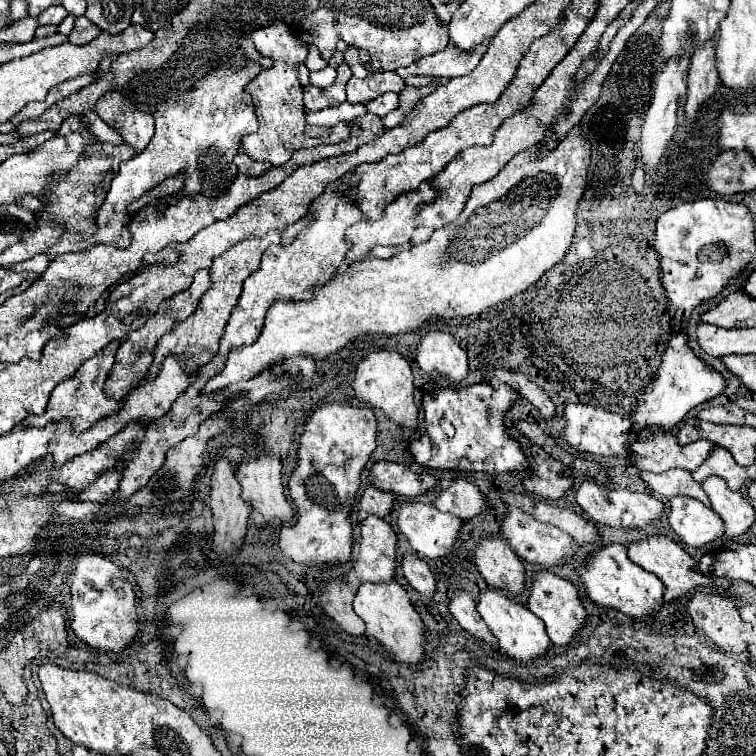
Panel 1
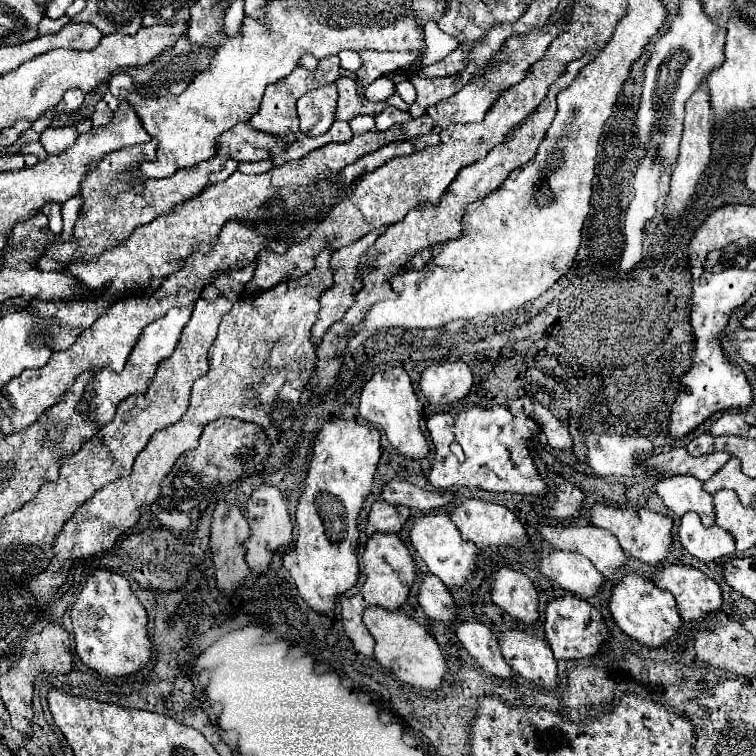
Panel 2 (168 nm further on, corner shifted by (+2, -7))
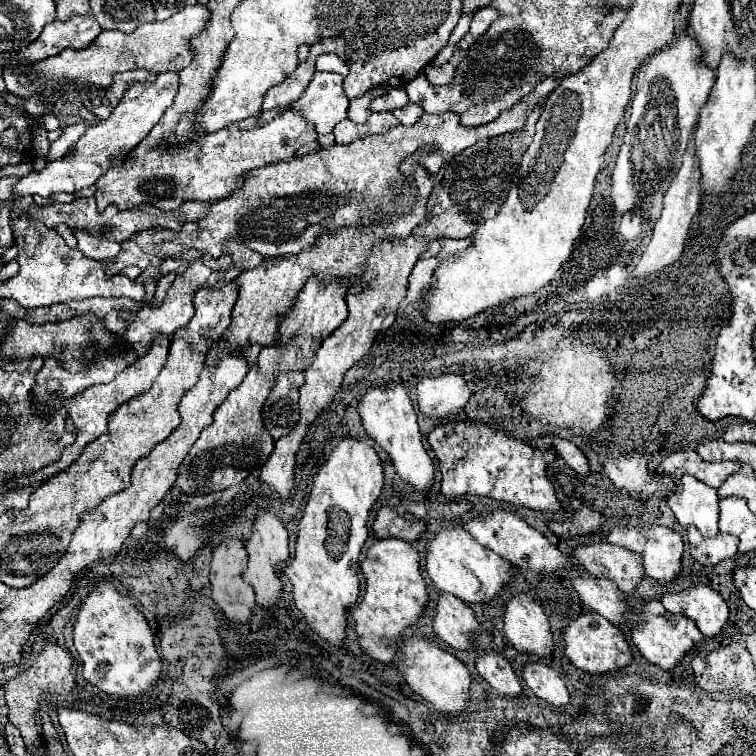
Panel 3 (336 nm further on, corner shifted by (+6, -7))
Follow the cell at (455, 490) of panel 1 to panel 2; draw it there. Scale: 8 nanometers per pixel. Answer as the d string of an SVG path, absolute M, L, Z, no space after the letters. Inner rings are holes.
M472 498L472 500L466 500L464 504L460 504L458 508L454 508L454 512L450 514L450 520L460 530L462 540L474 542L478 546L514 546L514 548L520 548L524 552L534 550L530 544L530 538L526 534L524 524L506 506Z

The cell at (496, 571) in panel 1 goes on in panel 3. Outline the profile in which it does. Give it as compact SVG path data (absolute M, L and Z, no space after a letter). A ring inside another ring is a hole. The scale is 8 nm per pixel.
M512 594L504 604L504 632L520 650L546 658L554 650L552 632L542 606L528 594Z

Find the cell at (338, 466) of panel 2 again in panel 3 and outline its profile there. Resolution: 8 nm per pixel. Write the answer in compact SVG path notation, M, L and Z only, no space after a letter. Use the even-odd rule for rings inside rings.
M340 438L336 448L330 452L328 460L320 466L318 474L314 476L312 492L306 502L302 520L298 524L298 538L296 538L296 554L294 560L284 568L284 574L290 578L292 594L296 608L306 616L310 628L318 632L324 640L330 644L342 646L344 630L346 630L346 606L352 604L360 594L360 580L358 580L358 556L362 552L362 546L368 538L368 514L376 498L380 496L384 486L382 476L382 462L376 454L376 450L358 438Z

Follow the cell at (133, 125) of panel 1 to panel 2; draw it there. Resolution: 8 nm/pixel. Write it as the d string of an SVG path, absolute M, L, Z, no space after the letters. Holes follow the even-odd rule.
M100 100L96 106L94 114L92 114L92 122L95 128L105 126L110 123L114 116L114 112L108 107L104 100Z

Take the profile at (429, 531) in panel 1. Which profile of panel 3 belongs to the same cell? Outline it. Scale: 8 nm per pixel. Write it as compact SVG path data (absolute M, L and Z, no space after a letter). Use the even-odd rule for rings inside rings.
M446 524L426 542L426 572L438 590L458 596L466 604L490 602L512 576L512 564L474 542L460 524Z

